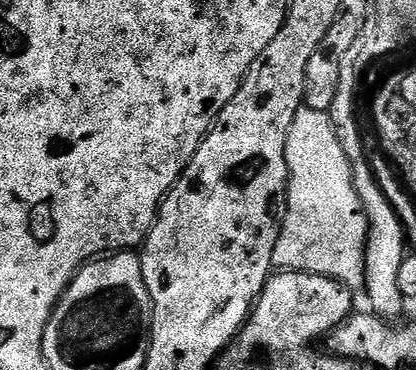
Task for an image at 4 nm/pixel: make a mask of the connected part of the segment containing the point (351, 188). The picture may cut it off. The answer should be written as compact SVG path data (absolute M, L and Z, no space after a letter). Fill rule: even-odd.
M301 107L294 118L294 122L288 131L286 138L286 162L288 163L288 187L286 189L286 200L288 196L288 213L282 216L280 224L280 236L276 240L276 249L272 255L273 265L280 270L291 270L293 272L314 272L317 276L328 276L332 280L338 280L345 286L358 286L364 284L364 247L368 241L368 214L364 211L364 203L360 200L360 195L356 193L356 184L352 180L352 162L347 154L342 150L342 142L338 138L336 128L332 125L332 117L322 110L310 110Z

